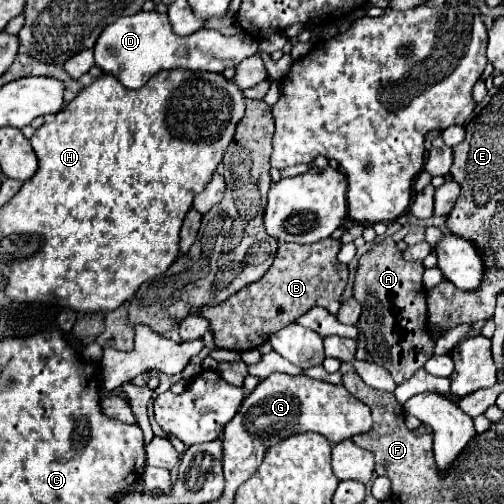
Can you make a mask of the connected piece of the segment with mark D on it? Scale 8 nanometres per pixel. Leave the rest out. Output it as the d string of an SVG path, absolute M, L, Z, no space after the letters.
M156 10L138 12L136 16L116 20L100 34L94 46L96 66L108 74L114 74L126 88L142 88L156 72L168 68L190 68L224 72L228 66L238 66L244 58L258 54L258 38L240 32L236 36L222 36L216 30L198 30L190 36L174 34L168 16Z

